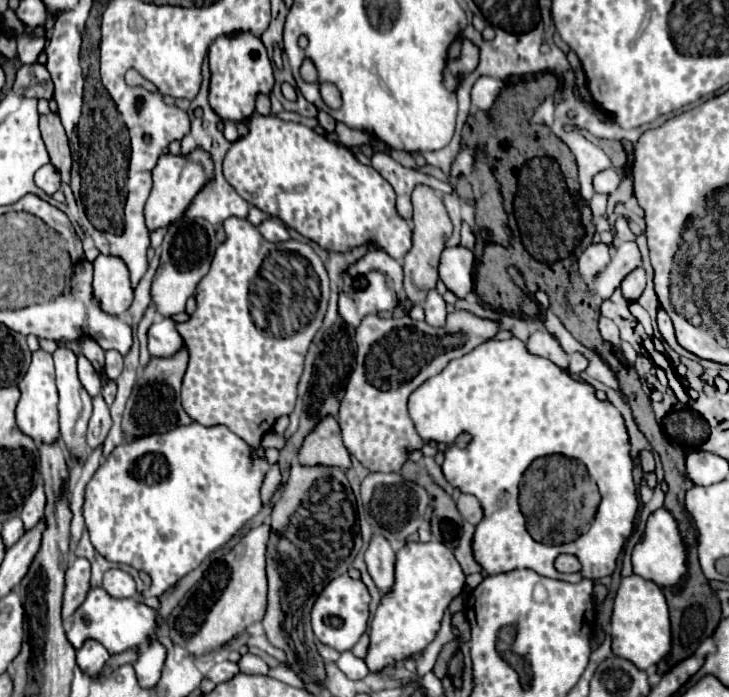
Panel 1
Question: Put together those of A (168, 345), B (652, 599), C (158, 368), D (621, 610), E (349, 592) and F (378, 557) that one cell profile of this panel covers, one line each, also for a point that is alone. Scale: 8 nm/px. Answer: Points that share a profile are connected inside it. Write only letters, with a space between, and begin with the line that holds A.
A
B D
C
E
F

